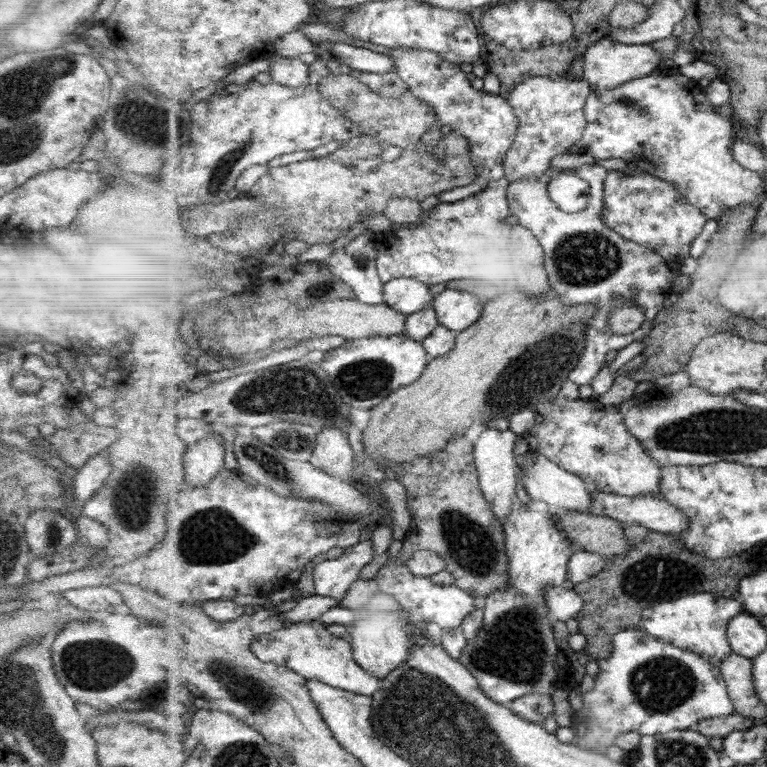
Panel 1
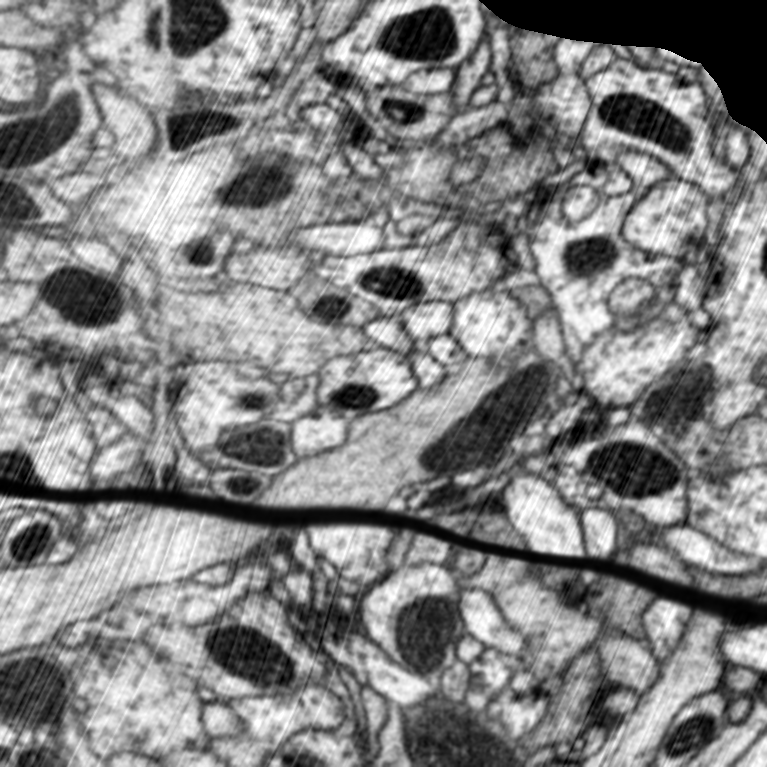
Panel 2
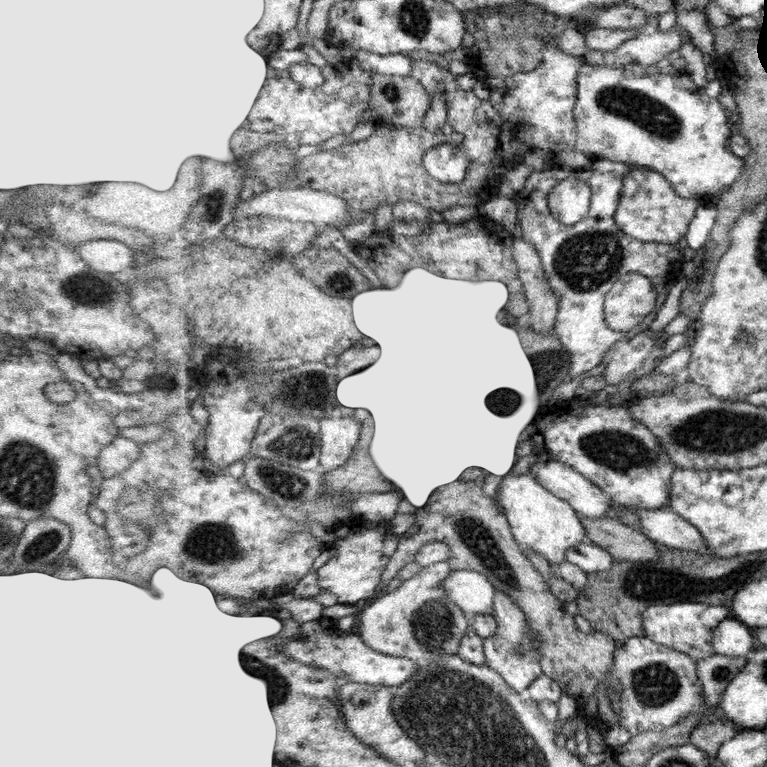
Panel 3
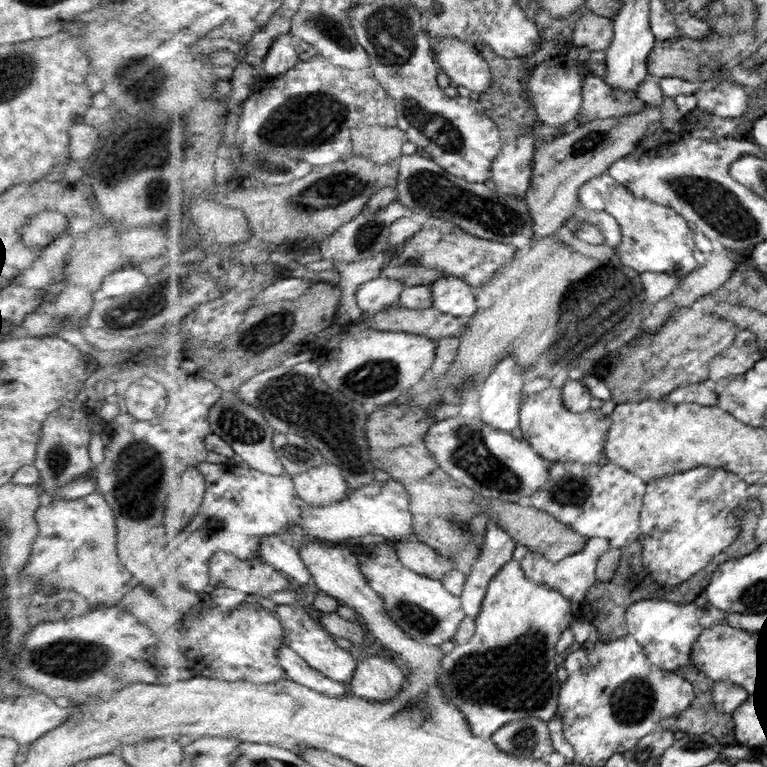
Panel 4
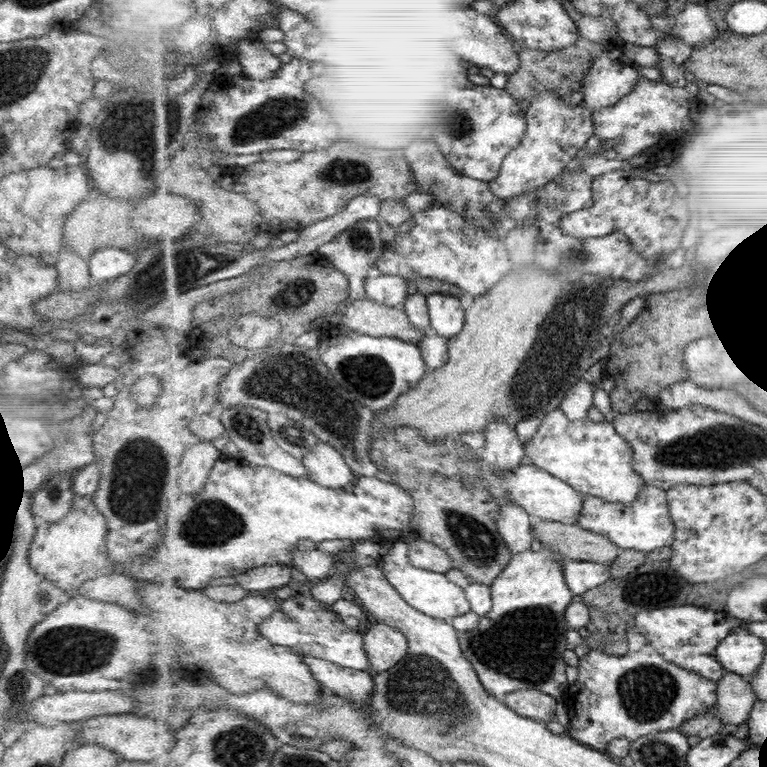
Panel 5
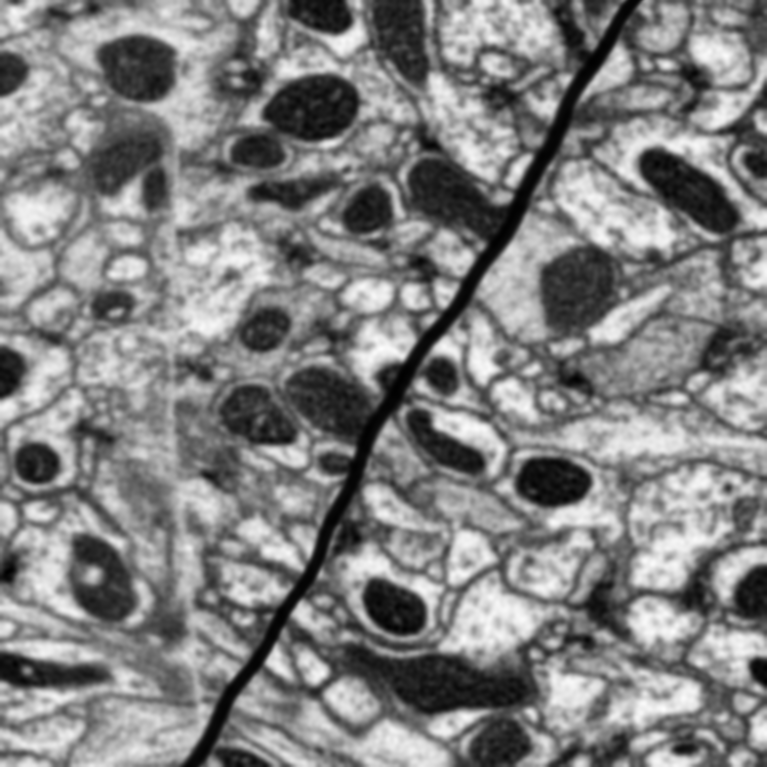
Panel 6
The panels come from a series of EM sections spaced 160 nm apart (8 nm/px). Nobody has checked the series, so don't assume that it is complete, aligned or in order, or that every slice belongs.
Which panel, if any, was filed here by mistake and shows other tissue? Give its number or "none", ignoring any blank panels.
none

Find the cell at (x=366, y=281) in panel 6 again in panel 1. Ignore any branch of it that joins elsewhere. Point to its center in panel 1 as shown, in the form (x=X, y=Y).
(x=410, y=296)

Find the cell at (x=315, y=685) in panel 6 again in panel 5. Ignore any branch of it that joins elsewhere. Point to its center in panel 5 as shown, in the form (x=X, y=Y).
(x=306, y=626)

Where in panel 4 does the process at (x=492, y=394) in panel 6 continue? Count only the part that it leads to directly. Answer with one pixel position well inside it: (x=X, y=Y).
(x=546, y=421)

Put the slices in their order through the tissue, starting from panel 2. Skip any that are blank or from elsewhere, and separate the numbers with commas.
2, 3, 1, 5, 4, 6

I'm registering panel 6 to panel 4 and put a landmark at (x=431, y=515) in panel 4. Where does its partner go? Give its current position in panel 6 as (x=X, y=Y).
(x=415, y=503)

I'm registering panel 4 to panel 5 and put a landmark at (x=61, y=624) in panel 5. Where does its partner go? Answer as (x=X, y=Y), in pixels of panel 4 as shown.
(x=74, y=631)

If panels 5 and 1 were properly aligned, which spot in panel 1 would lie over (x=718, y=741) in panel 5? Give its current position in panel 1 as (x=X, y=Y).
(x=731, y=734)

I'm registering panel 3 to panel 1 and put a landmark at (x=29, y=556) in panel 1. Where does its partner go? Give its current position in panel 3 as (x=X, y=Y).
(x=29, y=549)

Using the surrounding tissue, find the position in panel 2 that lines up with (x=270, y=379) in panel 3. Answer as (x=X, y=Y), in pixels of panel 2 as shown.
(x=243, y=390)

